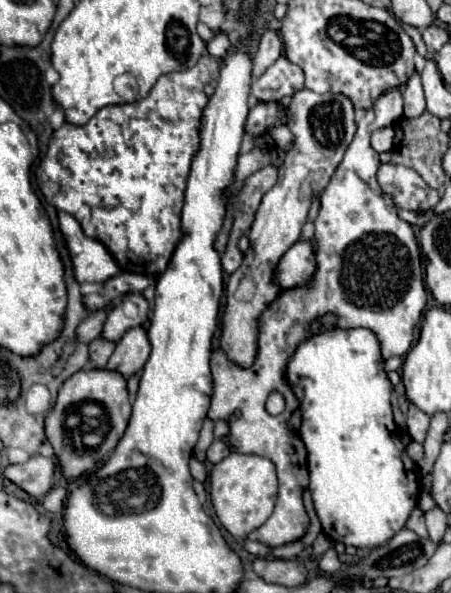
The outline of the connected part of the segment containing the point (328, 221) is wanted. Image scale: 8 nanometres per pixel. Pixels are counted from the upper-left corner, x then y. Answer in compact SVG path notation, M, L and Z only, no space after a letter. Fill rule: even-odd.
M391 87L387 89L371 109L367 109L359 119L357 119L357 133L351 141L351 145L345 151L343 161L337 165L329 185L321 193L321 209L315 219L315 239L317 239L317 269L311 275L311 279L303 287L293 287L281 291L281 295L271 303L265 313L259 319L259 353L251 369L241 369L225 359L225 353L217 349L211 357L211 377L213 377L213 395L211 395L211 407L207 417L217 421L217 419L227 419L231 421L231 431L229 431L229 443L239 451L239 453L255 453L261 457L269 457L275 467L277 467L277 479L279 479L279 495L275 501L275 511L273 515L259 527L255 529L249 539L257 539L265 543L267 547L279 547L287 545L291 541L297 541L303 537L309 517L303 507L303 491L309 485L309 471L307 471L307 455L305 455L305 445L299 437L299 433L289 429L289 417L291 413L299 407L299 399L291 391L285 371L287 371L287 361L295 353L295 349L311 339L313 335L327 331L327 329L355 329L355 327L365 327L371 329L381 345L381 357L387 361L389 357L403 357L411 349L413 343L413 333L415 325L419 323L423 309L425 309L425 287L423 287L423 269L421 269L421 253L419 245L415 239L415 233L409 223L401 221L397 217L397 207L385 195L385 191L377 183L377 169L381 165L379 153L371 147L369 137L373 131L395 125L403 115L403 93L401 87ZM325 313L333 313L337 321L331 327L323 327L319 323L319 317ZM271 391L279 391L287 399L287 409L281 415L269 415L265 411L265 401ZM239 409L241 415L233 417L233 411Z

